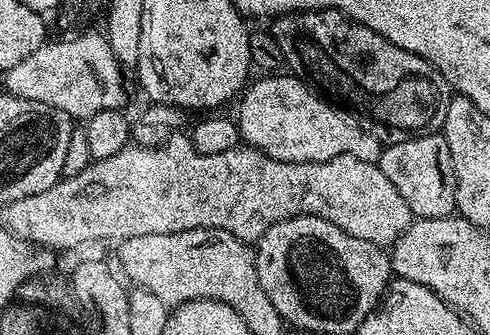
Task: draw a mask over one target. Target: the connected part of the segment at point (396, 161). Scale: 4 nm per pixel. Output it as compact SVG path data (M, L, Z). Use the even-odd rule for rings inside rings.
M444 134L424 135L407 141L388 144L382 150L379 166L383 177L399 189L399 197L407 201L407 205L413 210L418 219L447 219L457 210L457 182L455 181L455 165L451 161L451 149L447 149L447 141Z

